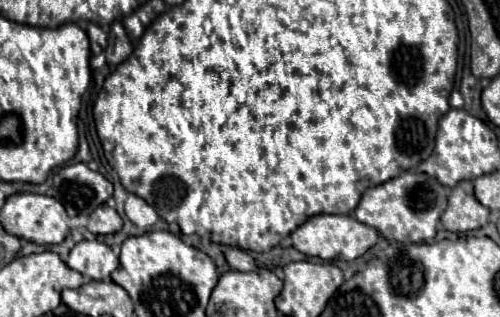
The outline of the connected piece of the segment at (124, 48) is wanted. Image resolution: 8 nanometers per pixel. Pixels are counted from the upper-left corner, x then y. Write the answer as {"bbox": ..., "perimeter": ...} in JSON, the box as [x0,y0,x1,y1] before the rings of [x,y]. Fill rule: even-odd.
{"bbox":[104,21,132,65],"perimeter":[[[114,21],[110,27],[110,35],[108,35],[108,47],[104,51],[106,59],[110,65],[118,65],[120,61],[128,59],[132,53],[132,43],[130,37],[124,29],[124,25],[120,21]]]}

